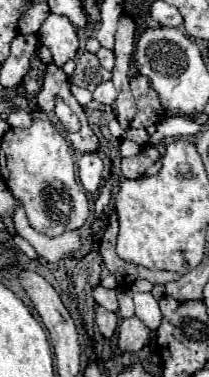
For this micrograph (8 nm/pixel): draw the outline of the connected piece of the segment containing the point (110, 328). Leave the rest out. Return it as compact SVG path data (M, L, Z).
M97 306L97 310L95 310L95 324L97 324L99 332L103 334L103 338L107 338L107 340L109 340L109 338L113 338L113 336L115 336L117 322L119 322L117 314L113 314L113 312L107 312L105 308Z

